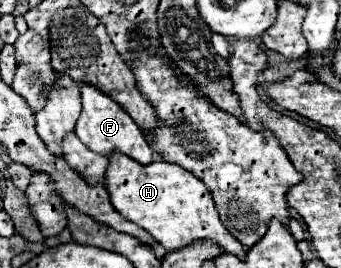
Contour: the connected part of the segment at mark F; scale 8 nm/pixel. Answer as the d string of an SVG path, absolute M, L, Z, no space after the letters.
M90 84L82 86L82 114L76 122L74 132L84 142L84 146L88 146L92 152L98 152L102 156L110 156L112 152L122 152L132 160L136 160L138 164L150 164L154 160L146 136L140 132L136 122L132 122L132 118L110 96L98 92Z

